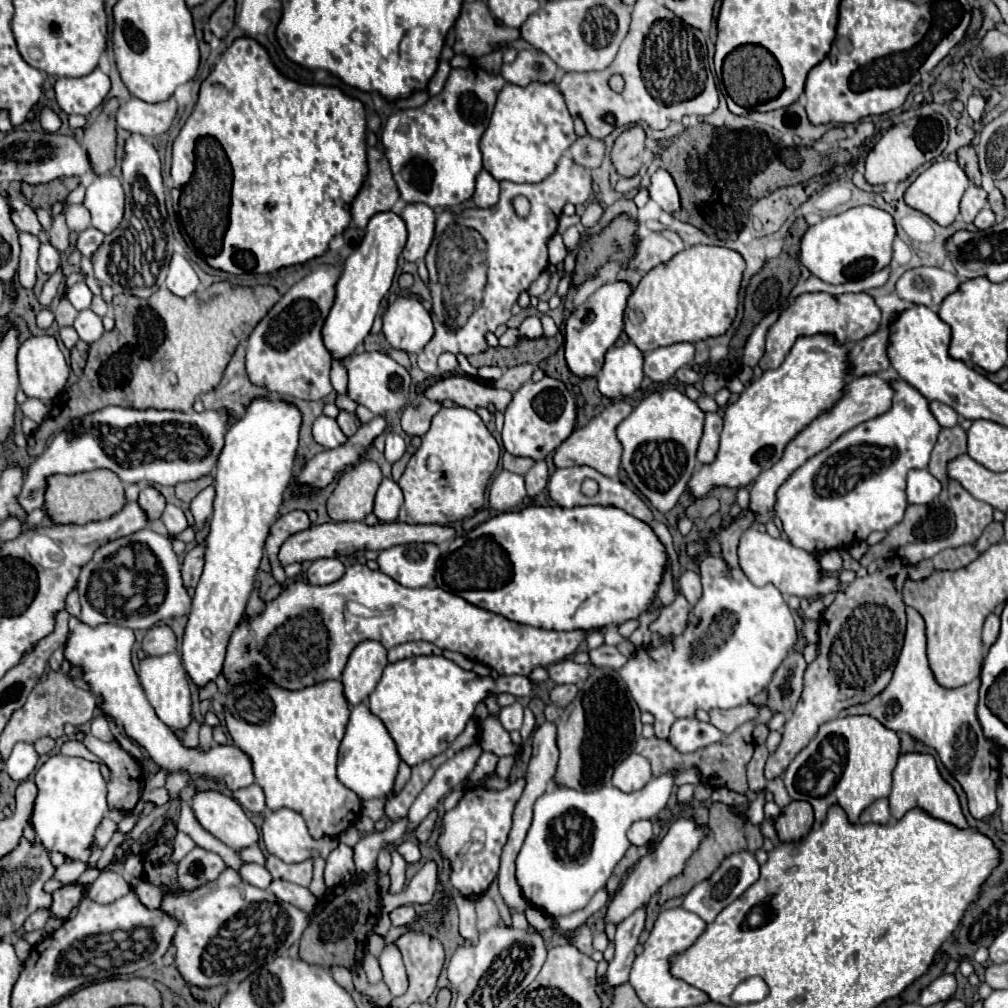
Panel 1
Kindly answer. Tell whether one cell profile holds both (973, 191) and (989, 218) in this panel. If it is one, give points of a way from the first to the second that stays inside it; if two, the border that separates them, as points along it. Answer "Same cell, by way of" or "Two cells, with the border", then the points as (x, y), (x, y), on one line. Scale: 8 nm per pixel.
Two cells, with the border (973, 223), (973, 220), (977, 217), (977, 214), (983, 208), (988, 207)

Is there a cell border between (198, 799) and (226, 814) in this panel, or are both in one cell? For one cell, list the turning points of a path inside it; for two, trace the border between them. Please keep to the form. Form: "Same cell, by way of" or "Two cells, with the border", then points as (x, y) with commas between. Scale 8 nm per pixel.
Same cell, by way of (217, 808)

